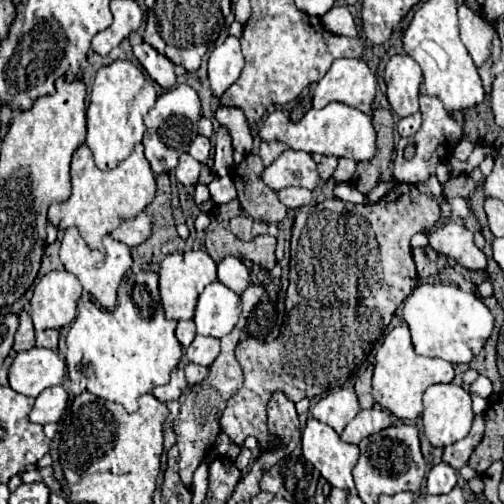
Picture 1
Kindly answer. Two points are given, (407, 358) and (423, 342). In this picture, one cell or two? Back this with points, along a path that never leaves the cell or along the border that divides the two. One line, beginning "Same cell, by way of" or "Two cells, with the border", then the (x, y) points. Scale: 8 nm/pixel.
Two cells, with the border (404, 322), (410, 329), (411, 341), (416, 354), (430, 358), (441, 358), (453, 365)

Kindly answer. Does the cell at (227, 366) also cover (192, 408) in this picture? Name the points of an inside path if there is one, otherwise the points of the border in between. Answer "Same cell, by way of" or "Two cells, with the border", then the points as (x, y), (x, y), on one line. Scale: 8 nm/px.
Same cell, by way of (206, 384)

